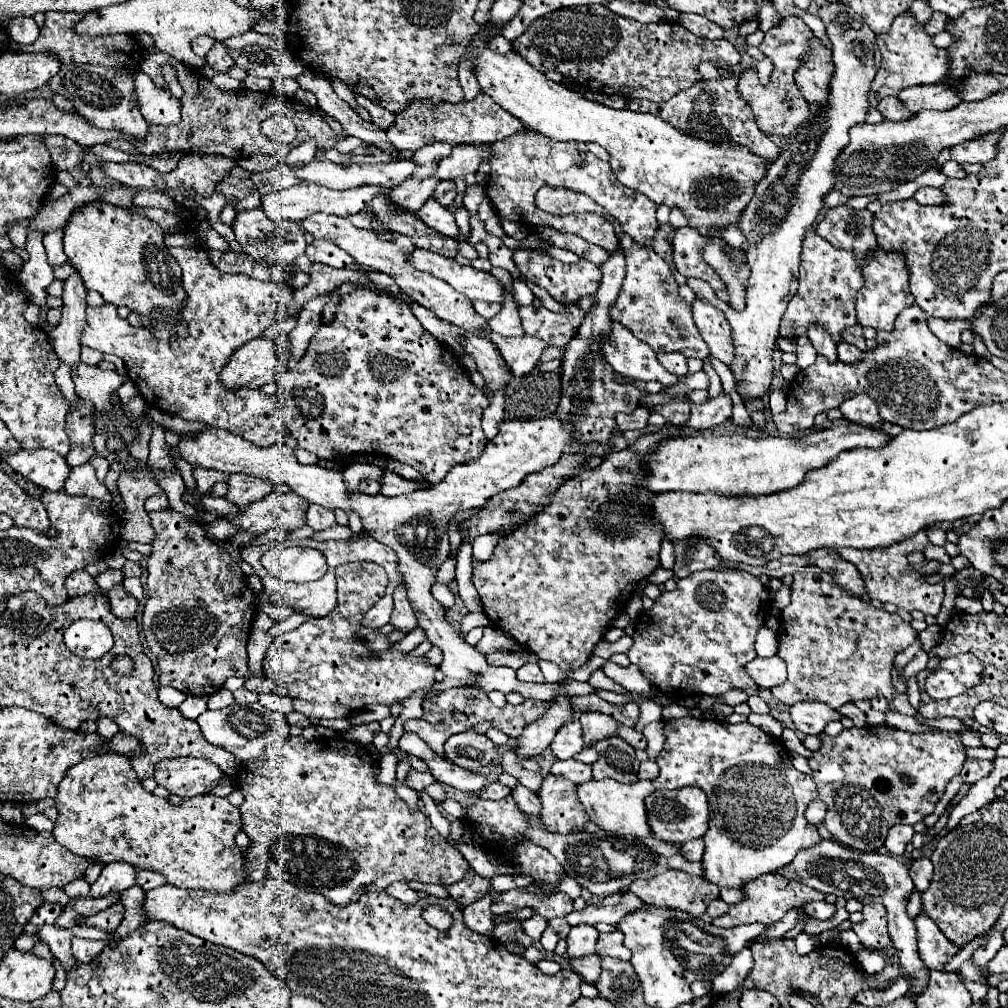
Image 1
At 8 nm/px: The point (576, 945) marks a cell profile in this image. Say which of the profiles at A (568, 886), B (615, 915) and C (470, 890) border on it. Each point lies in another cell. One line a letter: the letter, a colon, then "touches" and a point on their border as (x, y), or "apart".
A: apart
B: touches (583, 923)
C: apart

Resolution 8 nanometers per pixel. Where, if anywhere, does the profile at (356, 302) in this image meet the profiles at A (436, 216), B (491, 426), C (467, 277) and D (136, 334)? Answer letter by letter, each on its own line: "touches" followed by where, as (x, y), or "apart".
A: apart
B: touches (482, 417)
C: apart
D: touches (278, 412)

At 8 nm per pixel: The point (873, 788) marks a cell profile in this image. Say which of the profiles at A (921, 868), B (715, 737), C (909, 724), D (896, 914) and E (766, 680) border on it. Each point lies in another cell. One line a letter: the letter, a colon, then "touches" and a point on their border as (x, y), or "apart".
A: apart
B: touches (815, 785)
C: touches (906, 731)
D: touches (852, 847)
E: apart

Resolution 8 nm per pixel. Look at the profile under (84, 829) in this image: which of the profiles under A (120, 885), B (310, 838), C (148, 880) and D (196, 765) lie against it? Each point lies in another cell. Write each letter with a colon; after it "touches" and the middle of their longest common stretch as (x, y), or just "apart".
A: touches (120, 861)
B: touches (243, 866)
C: touches (153, 871)
D: touches (196, 795)

